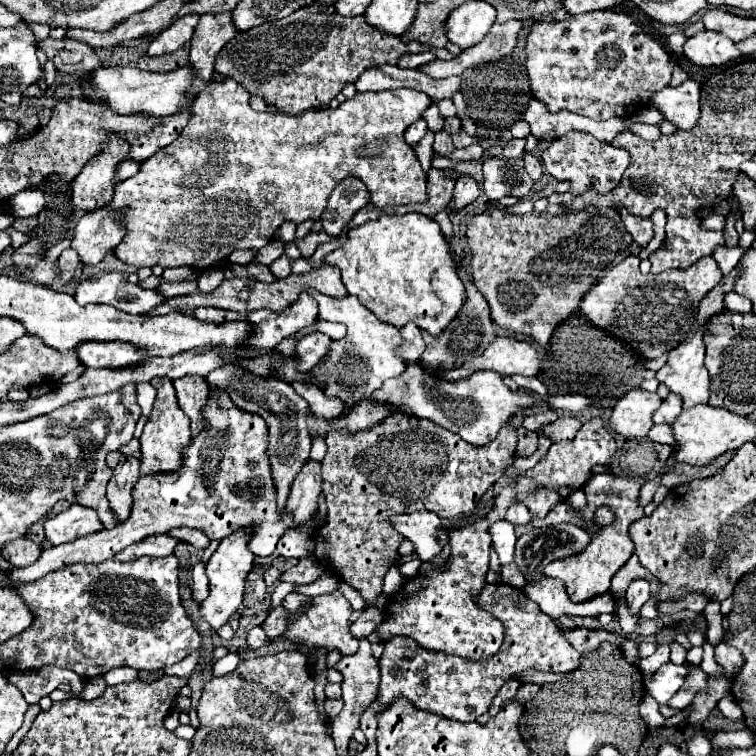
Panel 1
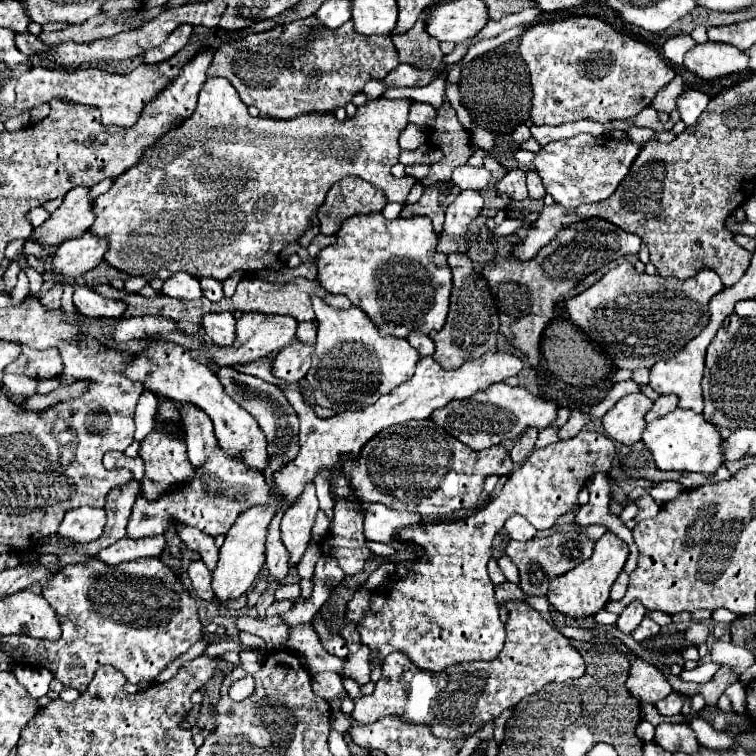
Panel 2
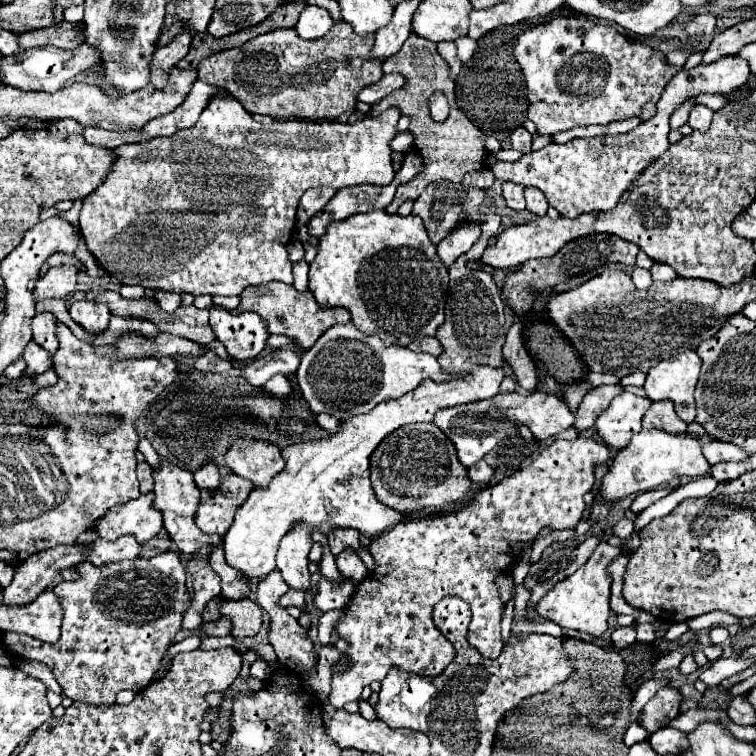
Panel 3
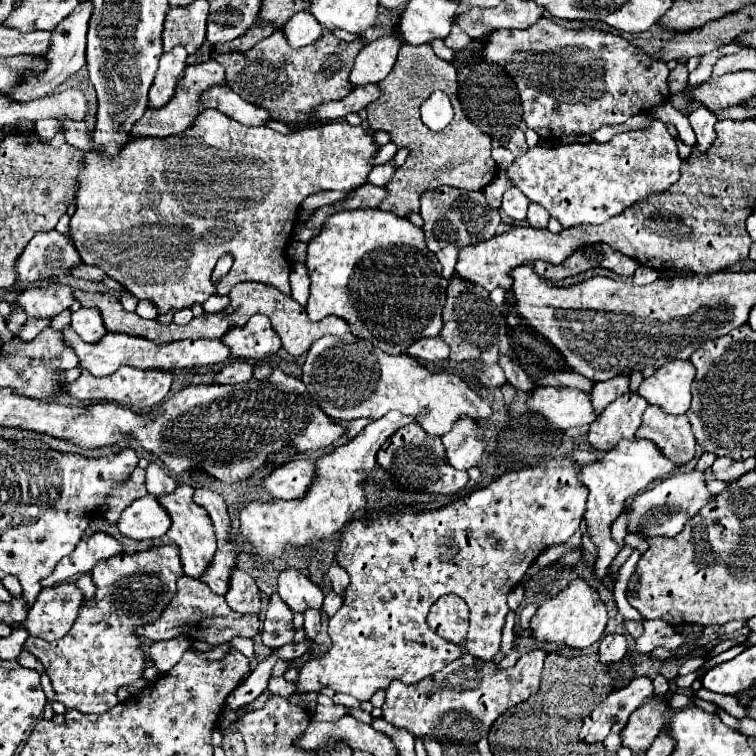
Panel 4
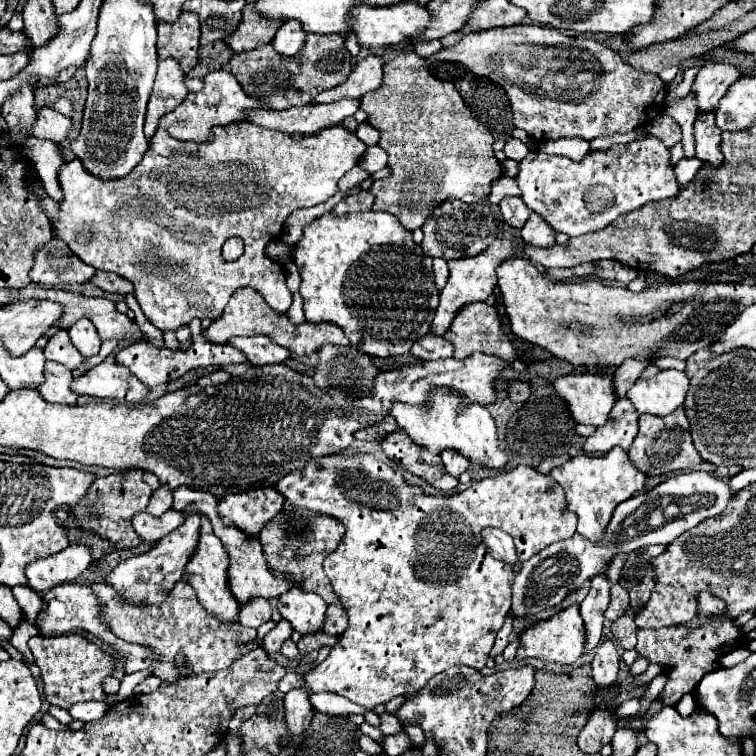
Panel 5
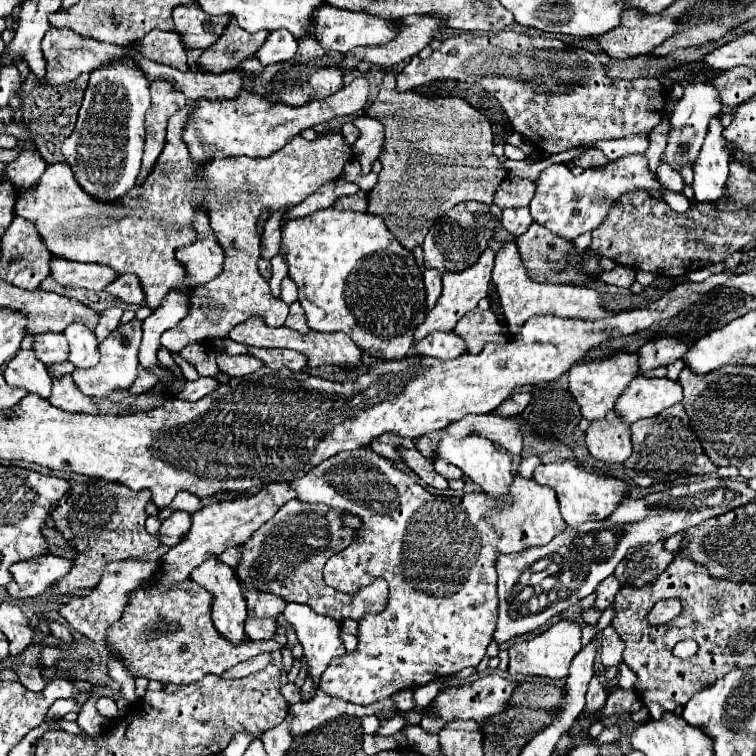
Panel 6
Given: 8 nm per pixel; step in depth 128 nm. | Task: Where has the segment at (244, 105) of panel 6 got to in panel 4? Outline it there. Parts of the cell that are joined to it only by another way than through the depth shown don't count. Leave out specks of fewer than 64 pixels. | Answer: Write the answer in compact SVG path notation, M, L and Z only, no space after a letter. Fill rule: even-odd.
M392 26L388 34L384 34L382 38L366 44L360 50L354 68L350 72L352 84L354 86L364 86L370 82L378 84L392 70L400 46L402 40L400 40L400 32L396 32L396 26ZM206 60L202 64L192 64L184 68L184 76L180 78L180 84L176 86L176 92L172 96L172 100L168 104L164 104L164 108L146 108L144 116L134 124L132 128L132 138L146 138L146 136L172 136L178 132L184 132L186 128L192 126L194 118L202 112L198 108L198 98L200 94L214 86L214 84L224 84L224 68L216 62L216 60Z

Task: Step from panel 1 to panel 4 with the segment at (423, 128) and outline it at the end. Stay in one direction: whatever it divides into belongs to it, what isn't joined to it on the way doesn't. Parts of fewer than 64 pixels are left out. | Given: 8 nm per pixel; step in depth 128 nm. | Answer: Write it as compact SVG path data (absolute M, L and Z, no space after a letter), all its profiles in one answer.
M388 142L386 146L382 146L382 148L378 150L378 154L376 154L376 158L374 158L374 164L384 164L384 162L388 162L390 158L394 158L396 150L398 150L398 146L392 144L392 142Z

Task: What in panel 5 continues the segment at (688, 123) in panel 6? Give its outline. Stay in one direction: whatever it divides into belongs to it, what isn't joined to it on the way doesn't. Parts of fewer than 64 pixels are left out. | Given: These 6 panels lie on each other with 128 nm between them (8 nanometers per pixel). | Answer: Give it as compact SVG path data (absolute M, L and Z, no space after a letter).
M710 62L706 64L696 80L692 90L698 96L698 110L714 110L718 106L718 100L724 96L724 92L728 90L728 86L732 82L736 82L740 76L740 68L734 64L726 64L726 62Z

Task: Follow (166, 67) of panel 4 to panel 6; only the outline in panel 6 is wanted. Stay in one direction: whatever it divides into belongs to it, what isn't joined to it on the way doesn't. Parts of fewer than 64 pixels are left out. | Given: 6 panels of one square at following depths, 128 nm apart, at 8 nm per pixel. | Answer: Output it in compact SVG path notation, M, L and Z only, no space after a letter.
M154 80L150 84L150 92L152 104L146 112L146 148L138 180L144 180L148 176L148 172L152 170L156 158L164 148L168 118L180 108L184 108L184 104L188 102L188 98L180 90L172 88L172 82L168 80Z

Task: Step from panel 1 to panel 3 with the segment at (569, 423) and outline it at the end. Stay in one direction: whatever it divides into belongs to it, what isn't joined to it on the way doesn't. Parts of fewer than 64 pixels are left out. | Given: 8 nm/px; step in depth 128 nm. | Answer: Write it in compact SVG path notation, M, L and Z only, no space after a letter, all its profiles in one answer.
M616 384L616 386L598 386L594 390L590 390L584 400L580 402L578 410L576 410L576 424L574 428L578 432L584 432L588 428L594 426L596 418L610 406L612 398L618 396L622 392L622 386Z

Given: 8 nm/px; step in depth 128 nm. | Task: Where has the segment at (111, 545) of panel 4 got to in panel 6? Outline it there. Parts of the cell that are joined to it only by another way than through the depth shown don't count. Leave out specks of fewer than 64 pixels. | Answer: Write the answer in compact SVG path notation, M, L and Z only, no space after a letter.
M52 554L12 564L14 580L8 584L8 592L14 598L40 596L50 586L54 586L62 576L66 576L70 568L72 568L72 560Z

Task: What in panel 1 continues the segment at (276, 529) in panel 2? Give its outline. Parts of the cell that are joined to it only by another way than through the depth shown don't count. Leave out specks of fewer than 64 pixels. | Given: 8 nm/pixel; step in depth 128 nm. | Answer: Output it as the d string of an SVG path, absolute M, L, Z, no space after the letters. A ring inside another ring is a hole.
M216 368L206 376L206 380L224 388L238 408L248 410L248 412L256 412L268 422L268 430L270 430L268 456L270 456L270 464L272 464L272 476L276 482L278 506L284 508L286 498L288 498L288 490L290 490L290 482L294 480L296 472L302 468L302 464L310 456L310 440L312 440L308 436L310 404L300 394L296 394L296 390L290 384L270 380L270 378L252 376L250 372L240 372L234 368ZM284 434L286 434L286 444L284 444Z

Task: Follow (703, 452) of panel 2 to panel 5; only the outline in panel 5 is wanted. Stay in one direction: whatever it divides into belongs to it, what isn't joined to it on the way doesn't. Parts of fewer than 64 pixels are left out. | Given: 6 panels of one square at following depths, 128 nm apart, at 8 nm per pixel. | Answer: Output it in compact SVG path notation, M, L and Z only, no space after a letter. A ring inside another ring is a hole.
M612 448L606 456L574 456L564 466L554 468L550 476L564 488L568 508L578 514L578 534L592 542L604 540L604 532L612 520L612 512L616 510L616 506L642 492L642 486L648 478L646 472L640 472L632 464L628 452L624 452L622 448ZM604 568L604 572L600 572L600 576L594 576L590 580L588 596L580 604L580 614L584 616L584 624L586 624L584 654L592 652L598 646L600 636L602 636L602 620L604 620L604 612L606 612L608 602L610 602L608 592L610 592L610 586L612 586L606 572L608 572L608 568Z

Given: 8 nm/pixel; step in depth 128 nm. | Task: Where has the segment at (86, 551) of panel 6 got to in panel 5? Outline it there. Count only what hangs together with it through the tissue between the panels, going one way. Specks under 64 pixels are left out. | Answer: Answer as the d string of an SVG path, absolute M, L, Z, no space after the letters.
M132 470L132 472L126 472L126 474L110 474L110 476L98 478L92 484L92 488L88 490L88 494L70 512L76 516L76 522L82 530L108 538L110 542L116 544L118 550L128 550L128 548L138 546L142 542L136 536L130 520L136 512L146 510L150 494L152 494L152 488L142 480L140 470Z

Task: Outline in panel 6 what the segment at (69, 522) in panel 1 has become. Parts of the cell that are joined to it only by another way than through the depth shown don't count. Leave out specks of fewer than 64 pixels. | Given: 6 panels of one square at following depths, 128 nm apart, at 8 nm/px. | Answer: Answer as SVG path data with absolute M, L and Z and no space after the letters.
M174 512L170 518L166 518L160 526L158 540L164 548L170 548L180 542L180 538L188 532L190 528L190 514L188 512Z

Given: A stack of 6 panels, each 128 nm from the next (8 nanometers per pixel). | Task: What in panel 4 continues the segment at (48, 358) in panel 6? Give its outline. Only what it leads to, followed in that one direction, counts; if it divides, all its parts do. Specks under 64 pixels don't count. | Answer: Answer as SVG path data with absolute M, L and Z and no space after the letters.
M70 326L64 328L64 342L70 344L80 360L80 366L84 366L86 370L90 370L94 376L108 376L112 374L118 366L126 364L132 368L140 368L140 370L150 370L150 368L186 368L196 364L196 344L220 344L220 356L218 360L226 360L228 358L228 348L220 342L220 340L178 340L178 342L168 342L168 344L156 344L152 340L144 340L142 336L128 336L128 334L112 334L108 332L102 340L98 340L96 344L88 344L84 340L80 340L80 336L76 336L76 332L72 332Z

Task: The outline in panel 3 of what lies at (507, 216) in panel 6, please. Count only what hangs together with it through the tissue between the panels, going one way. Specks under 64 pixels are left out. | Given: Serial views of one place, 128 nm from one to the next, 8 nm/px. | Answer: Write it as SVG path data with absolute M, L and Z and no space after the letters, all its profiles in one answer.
M502 182L502 192L506 198L506 204L514 210L522 210L526 208L526 200L524 200L524 188L520 188L520 184L512 184L512 182Z

